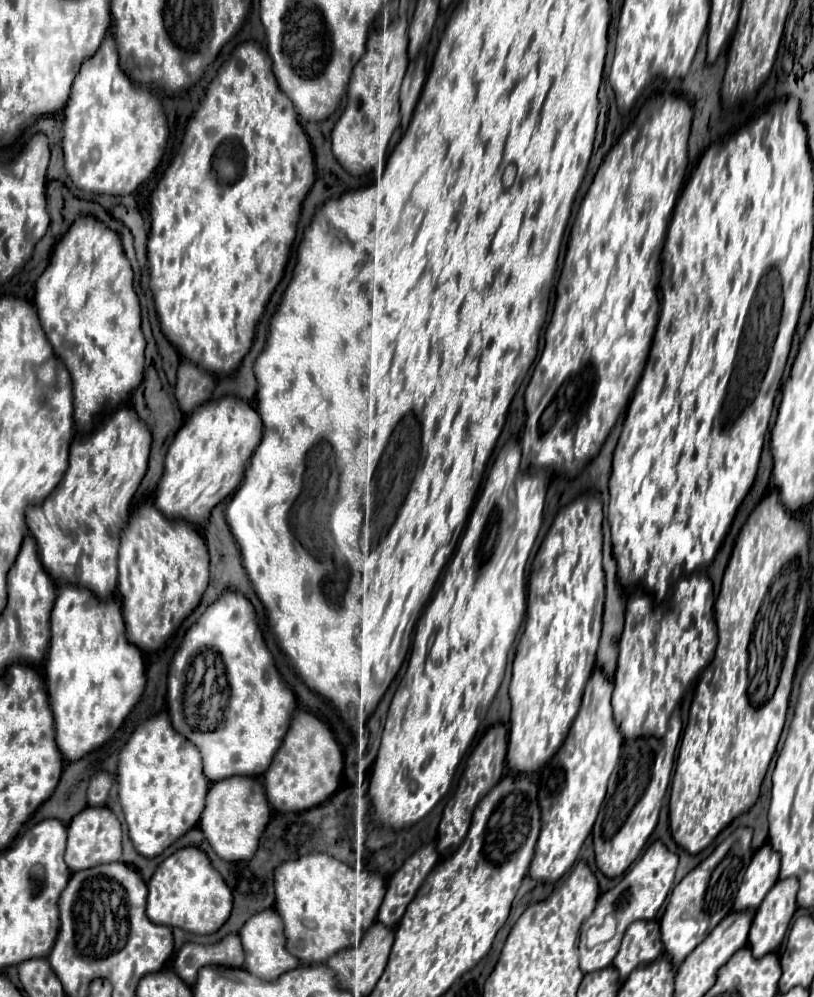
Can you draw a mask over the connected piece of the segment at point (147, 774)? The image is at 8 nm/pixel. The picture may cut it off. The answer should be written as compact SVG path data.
M165 710L143 720L129 736L129 740L125 742L119 754L117 782L119 782L119 802L125 812L129 838L133 840L133 846L137 848L137 852L147 858L159 856L169 844L173 844L189 828L197 826L205 806L205 796L209 790L209 782L207 778L203 778L199 748L193 742L187 742L187 738L183 738L183 734L179 734L171 726L171 718L167 718Z

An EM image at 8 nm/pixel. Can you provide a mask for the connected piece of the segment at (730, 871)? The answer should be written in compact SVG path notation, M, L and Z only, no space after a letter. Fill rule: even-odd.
M747 826L735 828L671 892L665 914L661 918L661 940L667 950L667 956L675 966L679 966L687 958L687 954L709 936L709 932L719 924L721 918L727 916L729 910L733 910L735 892L739 890L743 874L753 856L751 836L753 836L751 828Z

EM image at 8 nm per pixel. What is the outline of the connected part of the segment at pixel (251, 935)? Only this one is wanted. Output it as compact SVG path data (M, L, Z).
M271 908L271 910L263 910L259 914L253 914L245 924L243 930L239 930L243 948L245 948L245 970L249 970L251 974L263 978L263 980L275 980L279 974L299 966L301 962L287 952L285 948L285 934L283 934L283 920L279 918L279 914Z

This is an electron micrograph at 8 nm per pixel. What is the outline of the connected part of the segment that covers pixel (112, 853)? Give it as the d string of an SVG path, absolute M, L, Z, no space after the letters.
M85 808L69 822L69 838L65 862L71 872L91 868L97 864L117 862L121 858L121 822L109 808Z

